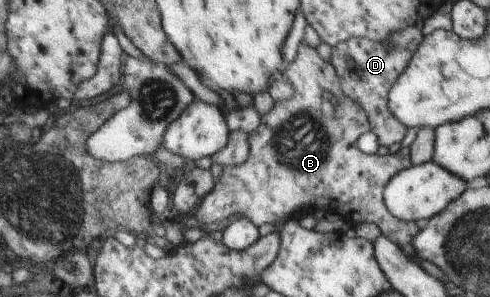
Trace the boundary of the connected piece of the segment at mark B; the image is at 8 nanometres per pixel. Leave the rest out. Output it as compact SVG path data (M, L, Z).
M305 42L299 44L299 50L295 60L290 64L290 68L286 69L285 79L296 89L296 96L289 99L283 100L283 102L274 102L273 108L261 117L261 123L251 134L247 136L247 142L249 142L249 157L245 160L244 164L237 166L225 166L223 167L223 172L221 172L221 177L219 181L215 184L215 189L210 190L209 193L203 198L203 202L199 204L195 218L201 222L201 224L213 224L215 222L220 222L228 220L230 217L235 214L242 214L243 217L249 219L255 226L260 227L265 223L275 225L275 222L285 222L285 218L291 218L291 214L297 216L297 210L301 210L303 213L308 212L315 208L324 209L327 213L337 214L349 223L352 227L355 227L355 224L359 222L369 222L379 226L379 230L385 237L389 237L393 243L399 245L399 247L410 256L416 257L415 251L413 250L413 240L416 239L417 234L419 234L419 226L415 222L407 222L403 220L398 220L395 216L392 216L392 213L389 212L387 206L384 204L384 192L388 187L388 184L400 174L401 171L404 171L407 168L412 167L412 160L410 157L410 148L402 148L396 154L388 154L386 156L379 156L379 154L365 154L357 148L357 108L351 100L345 100L343 96L343 87L340 78L332 64L330 62L324 62L319 57L317 50Z

